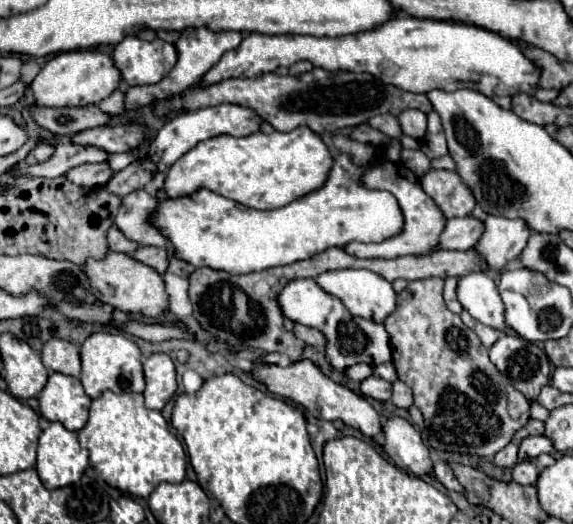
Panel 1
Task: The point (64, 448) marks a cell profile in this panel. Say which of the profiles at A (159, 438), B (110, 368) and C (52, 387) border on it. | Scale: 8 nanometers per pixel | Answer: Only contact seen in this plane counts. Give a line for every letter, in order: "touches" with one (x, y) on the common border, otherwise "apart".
A: touches (83, 448)
B: apart
C: touches (64, 426)

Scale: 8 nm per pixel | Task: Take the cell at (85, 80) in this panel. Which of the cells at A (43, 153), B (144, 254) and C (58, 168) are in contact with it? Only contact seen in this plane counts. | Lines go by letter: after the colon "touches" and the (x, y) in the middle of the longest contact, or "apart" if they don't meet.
A: apart
B: apart
C: apart

